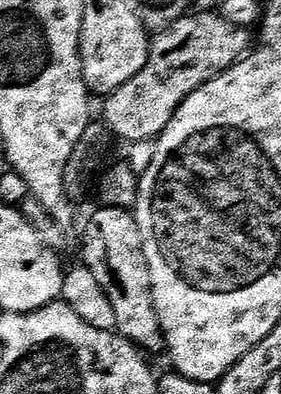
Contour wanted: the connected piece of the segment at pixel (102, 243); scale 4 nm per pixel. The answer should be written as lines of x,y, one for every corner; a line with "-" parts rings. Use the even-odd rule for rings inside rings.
101,206
99,210
89,221
88,232
84,235
83,266
92,271
109,297
117,317
116,331
145,352
163,352
166,342
152,292
152,270
148,267
148,255
144,251
145,232
140,232
131,210
106,206

